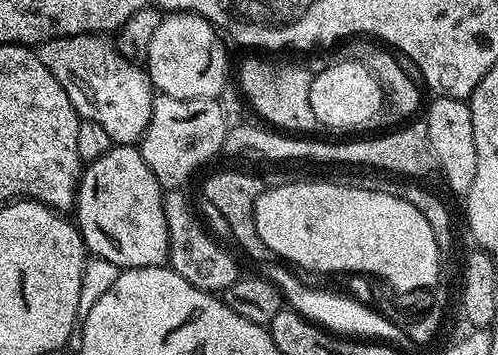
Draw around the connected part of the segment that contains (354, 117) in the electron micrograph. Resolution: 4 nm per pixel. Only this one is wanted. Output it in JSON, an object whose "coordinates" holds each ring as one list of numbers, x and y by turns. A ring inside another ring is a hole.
{"coordinates":[[346,59,316,72,311,79,309,103,320,126,331,129,355,129,367,125,384,108,383,93,370,68,362,61]]}

